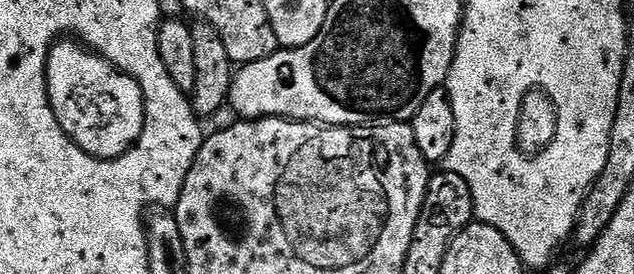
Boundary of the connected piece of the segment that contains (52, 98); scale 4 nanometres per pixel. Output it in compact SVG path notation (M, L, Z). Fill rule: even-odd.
M72 38L55 42L50 49L46 61L46 85L49 105L53 107L58 125L74 145L94 160L117 159L124 155L126 144L136 144L141 131L143 135L146 130L147 102L137 81ZM124 135L127 143L123 145L120 139Z

